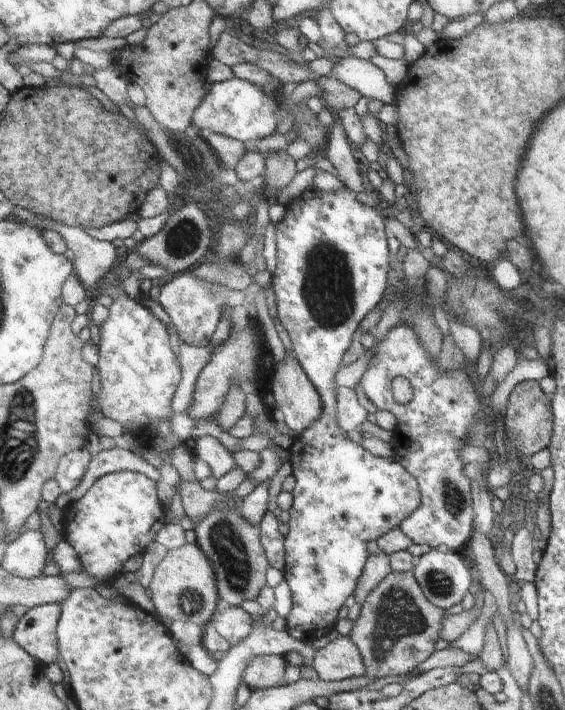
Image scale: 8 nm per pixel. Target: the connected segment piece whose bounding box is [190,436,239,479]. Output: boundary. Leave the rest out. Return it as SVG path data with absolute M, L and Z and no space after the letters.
M204 436L191 442L196 458L204 460L212 468L216 479L226 476L238 465L235 454L230 452L216 436Z

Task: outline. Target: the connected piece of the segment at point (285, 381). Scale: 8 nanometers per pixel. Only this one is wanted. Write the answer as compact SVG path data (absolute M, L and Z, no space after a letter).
M288 355L286 361L279 363L271 391L277 401L277 407L284 412L284 422L287 427L298 435L304 434L308 428L312 428L312 424L318 422L324 414L326 406L324 406L322 394L316 389L316 384L312 382L303 365L294 356Z

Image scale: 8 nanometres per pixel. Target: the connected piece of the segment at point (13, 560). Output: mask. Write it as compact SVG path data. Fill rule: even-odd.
M29 530L9 544L2 566L20 578L36 579L43 577L49 558L46 536L41 531Z

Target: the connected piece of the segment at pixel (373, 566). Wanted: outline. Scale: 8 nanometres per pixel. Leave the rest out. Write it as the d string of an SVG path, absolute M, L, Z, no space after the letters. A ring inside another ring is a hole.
M380 549L378 554L372 554L371 560L368 560L367 571L364 572L363 579L360 580L356 592L358 602L364 605L368 596L390 577L393 572L391 564L391 555Z

